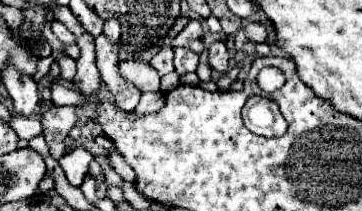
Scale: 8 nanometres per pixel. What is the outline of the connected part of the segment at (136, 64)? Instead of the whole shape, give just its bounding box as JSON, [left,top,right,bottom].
[118,61,160,93]

